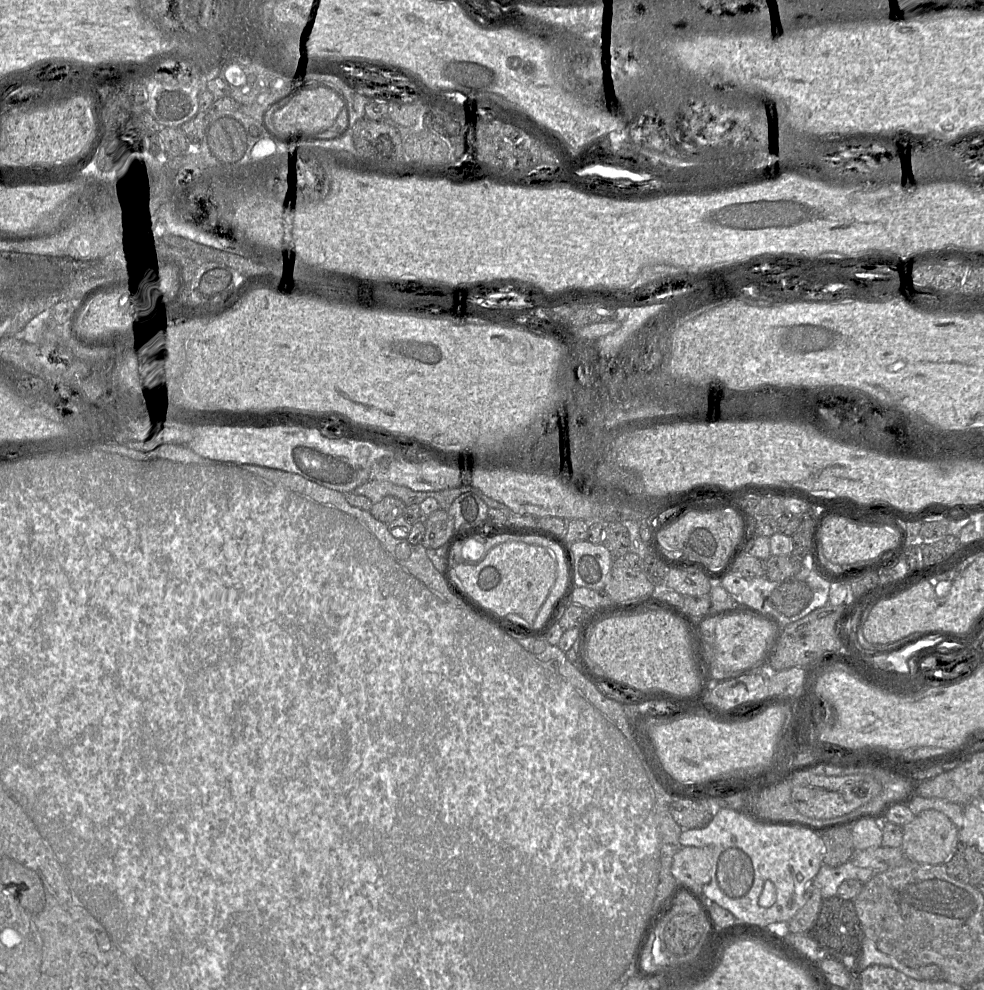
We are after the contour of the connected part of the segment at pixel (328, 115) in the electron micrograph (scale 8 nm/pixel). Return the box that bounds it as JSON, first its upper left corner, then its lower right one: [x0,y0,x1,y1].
[270,85,345,136]

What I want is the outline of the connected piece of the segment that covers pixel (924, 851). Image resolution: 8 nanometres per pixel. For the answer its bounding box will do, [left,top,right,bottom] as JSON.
[901,810,958,865]

